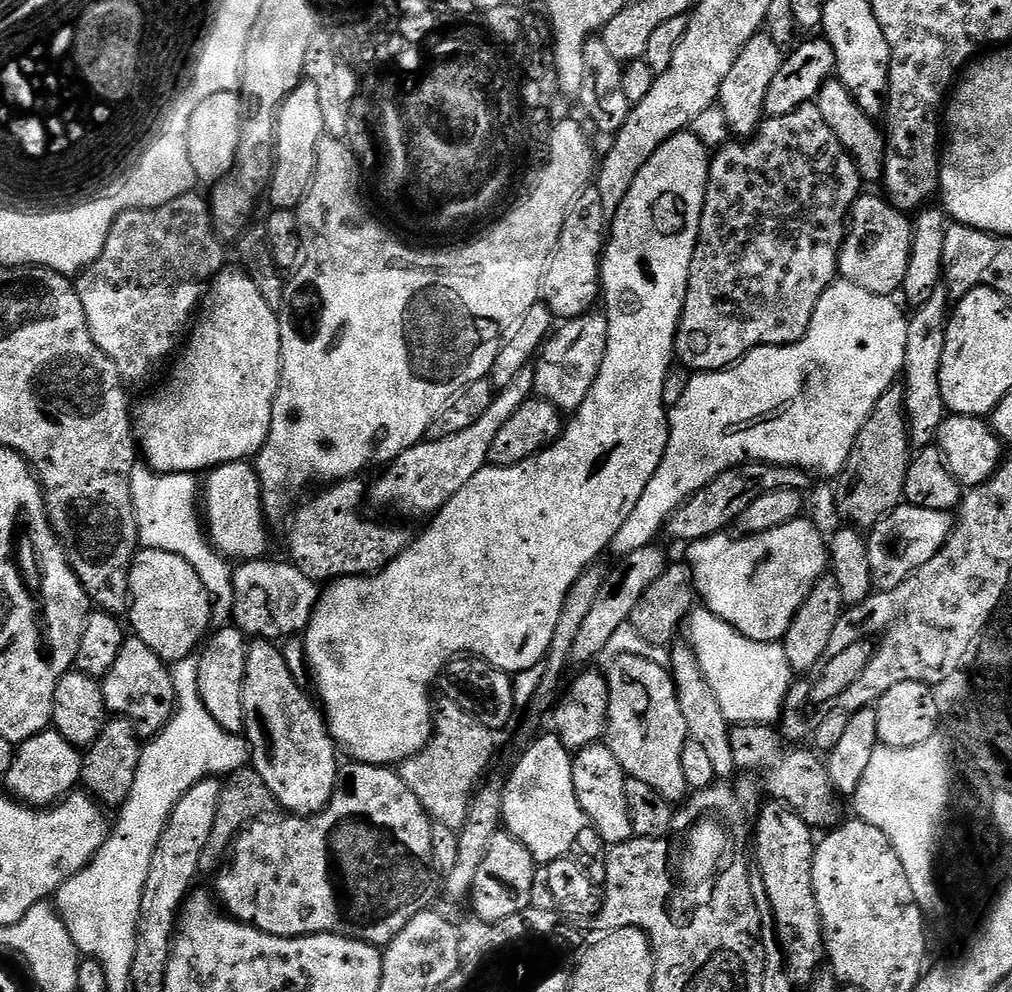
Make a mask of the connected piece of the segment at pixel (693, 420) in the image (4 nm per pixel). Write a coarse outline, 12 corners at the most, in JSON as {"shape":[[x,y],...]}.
{"shape":[[837,279],[798,342],[695,373],[612,540],[749,462],[839,477],[908,316]]}

